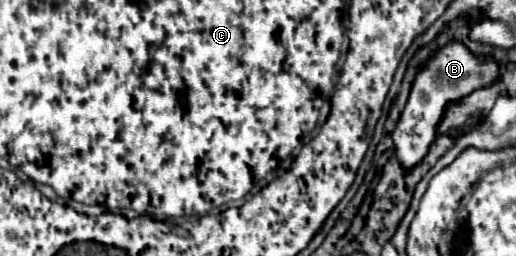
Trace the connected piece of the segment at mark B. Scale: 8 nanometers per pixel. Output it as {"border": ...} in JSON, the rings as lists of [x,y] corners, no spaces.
{"border":[[[452,42],[442,50],[438,50],[416,76],[408,104],[392,132],[400,164],[404,164],[404,168],[412,168],[412,164],[418,164],[422,160],[424,152],[428,152],[432,136],[436,134],[440,112],[444,112],[444,104],[448,104],[448,100],[456,100],[456,96],[466,96],[468,92],[472,92],[472,88],[492,84],[496,82],[496,78],[498,78],[498,64],[490,60],[478,60],[460,42]]]}

